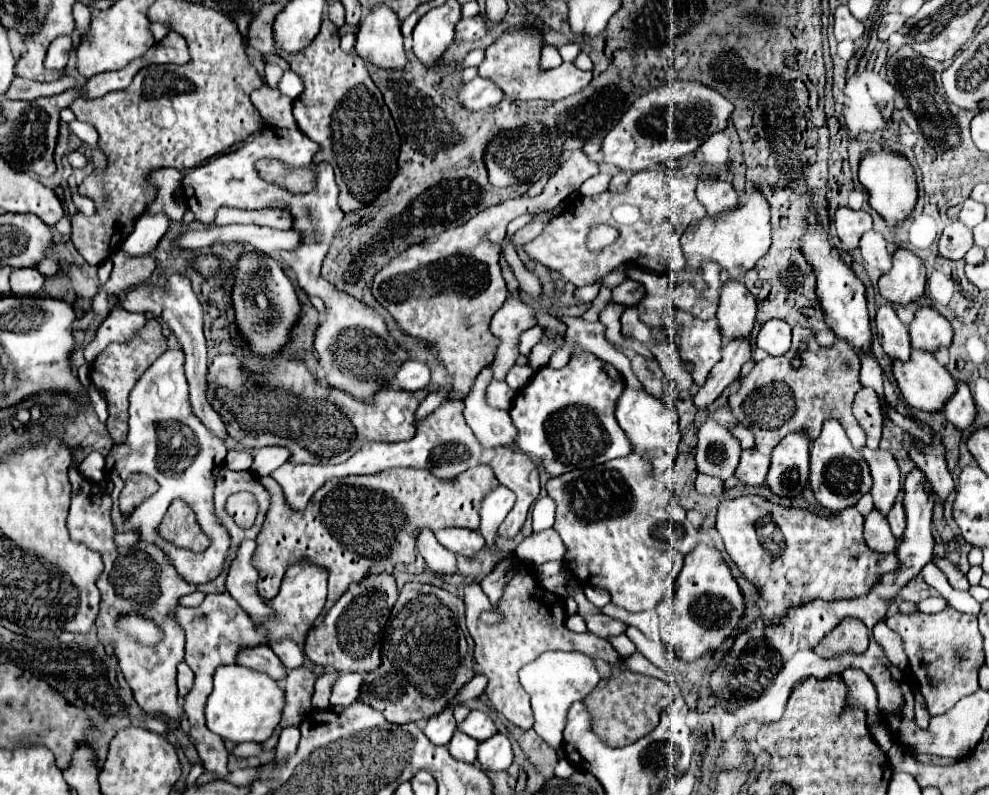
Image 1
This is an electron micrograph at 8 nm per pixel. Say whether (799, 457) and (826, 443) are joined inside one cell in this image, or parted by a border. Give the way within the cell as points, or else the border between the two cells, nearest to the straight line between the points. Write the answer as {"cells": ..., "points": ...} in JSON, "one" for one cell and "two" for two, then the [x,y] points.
{"cells":"two","points":[[809,488],[809,452],[812,441]]}

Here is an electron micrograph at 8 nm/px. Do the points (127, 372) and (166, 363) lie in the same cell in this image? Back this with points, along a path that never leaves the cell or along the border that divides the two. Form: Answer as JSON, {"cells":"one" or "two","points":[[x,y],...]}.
{"cells":"two","points":[[114,444],[124,444],[128,438],[130,389],[135,387],[138,379],[153,364],[157,354],[163,353],[168,349]]}

